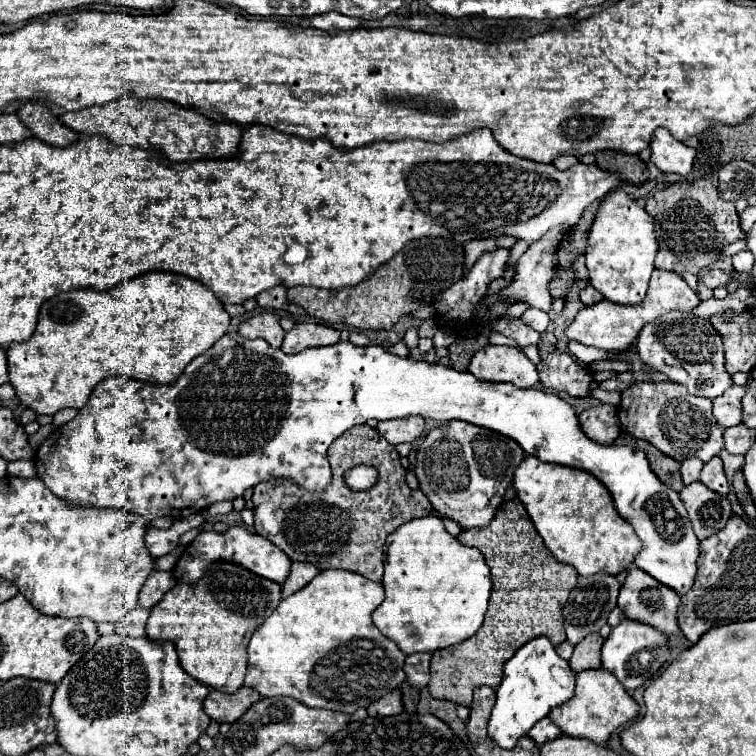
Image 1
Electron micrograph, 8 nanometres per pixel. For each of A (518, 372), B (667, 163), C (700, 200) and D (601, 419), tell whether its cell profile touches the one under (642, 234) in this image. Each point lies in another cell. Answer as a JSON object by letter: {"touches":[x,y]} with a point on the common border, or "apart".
{"A":"apart","B":"apart","C":{"touches":[655,233]},"D":"apart"}

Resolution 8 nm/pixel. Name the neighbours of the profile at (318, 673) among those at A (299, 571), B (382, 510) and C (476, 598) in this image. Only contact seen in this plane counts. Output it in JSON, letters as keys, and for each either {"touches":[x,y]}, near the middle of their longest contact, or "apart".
{"A":{"touches":[302,587]},"B":{"touches":[352,571]},"C":{"touches":[380,629]}}

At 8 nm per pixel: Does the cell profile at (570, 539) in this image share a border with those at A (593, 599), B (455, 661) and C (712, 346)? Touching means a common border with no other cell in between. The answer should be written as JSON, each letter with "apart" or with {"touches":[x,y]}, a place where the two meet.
{"A":{"touches":[596,573]},"B":{"touches":[542,539]},"C":"apart"}

